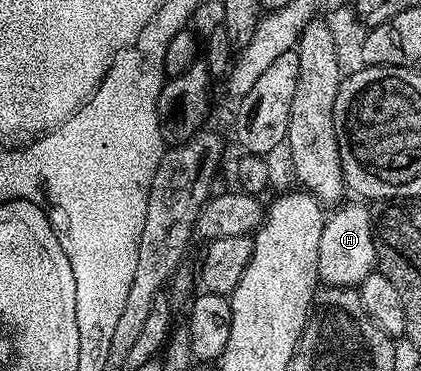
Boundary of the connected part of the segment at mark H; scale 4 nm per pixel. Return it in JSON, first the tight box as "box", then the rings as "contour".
{"box":[318,202,378,288],"contour":[[[343,202],[325,216],[320,233],[318,277],[327,287],[357,288],[375,270],[378,254],[374,248],[374,225],[365,202]]]}

